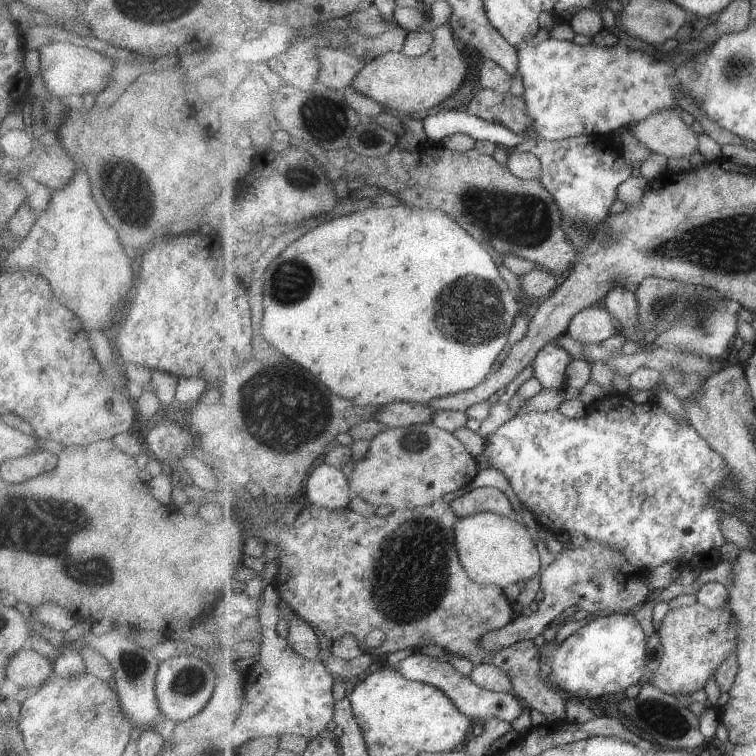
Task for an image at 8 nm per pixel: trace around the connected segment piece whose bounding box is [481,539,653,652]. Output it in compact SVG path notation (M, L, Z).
M594 539L584 546L565 549L559 559L542 574L542 590L545 597L529 616L520 616L503 629L496 629L483 637L481 643L489 651L505 652L516 643L533 641L544 632L546 626L566 620L576 610L596 615L630 613L632 608L648 600L650 586L646 578L652 571L634 566L624 553L615 551Z

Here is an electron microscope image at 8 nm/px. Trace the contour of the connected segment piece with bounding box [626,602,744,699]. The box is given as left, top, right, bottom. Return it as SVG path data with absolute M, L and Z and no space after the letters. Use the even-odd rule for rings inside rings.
M700 602L694 606L673 608L668 612L661 627L657 630L664 648L663 657L658 670L654 674L648 673L646 679L628 690L626 695L635 699L646 684L654 685L671 695L677 692L690 692L690 694L692 694L693 692L706 688L708 680L716 674L716 670L720 668L720 664L724 664L726 658L735 650L738 652L740 644L743 641L742 628L744 628L742 620L740 620L735 611L728 606L728 602L721 609L708 608Z

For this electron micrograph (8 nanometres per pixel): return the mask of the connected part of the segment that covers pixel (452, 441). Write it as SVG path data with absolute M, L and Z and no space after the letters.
M432 422L388 428L375 438L363 462L356 464L349 472L355 494L376 507L392 506L400 510L434 505L444 499L446 494L456 492L460 488L467 490L469 484L480 474L480 468L476 456L456 433L444 430Z

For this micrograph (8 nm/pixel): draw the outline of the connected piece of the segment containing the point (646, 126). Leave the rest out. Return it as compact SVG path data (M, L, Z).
M677 111L654 113L631 126L631 131L654 153L666 155L669 159L690 159L700 152L698 132L688 126Z

